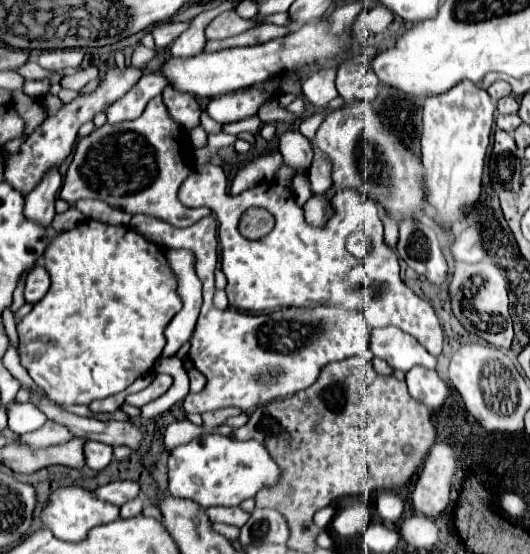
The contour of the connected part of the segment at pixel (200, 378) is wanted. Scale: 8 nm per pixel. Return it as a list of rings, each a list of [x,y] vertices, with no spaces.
[[[197,368],[187,370],[187,374],[189,374],[189,382],[191,382],[191,392],[201,392],[205,388],[205,382],[207,382],[205,376]]]

